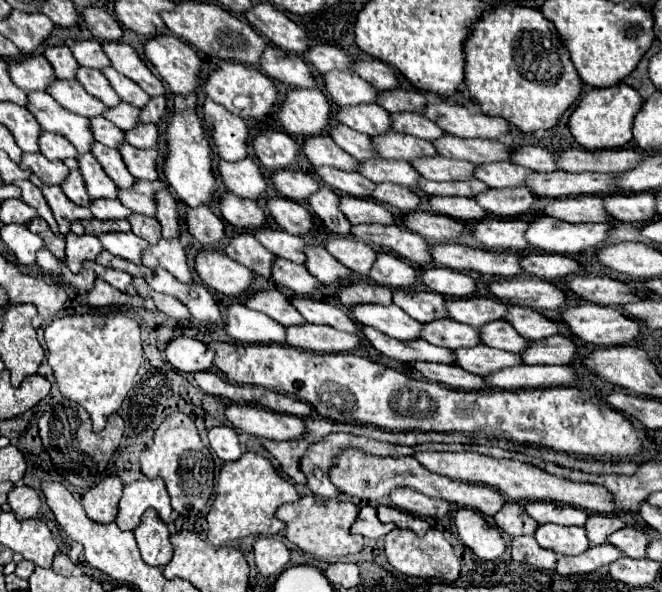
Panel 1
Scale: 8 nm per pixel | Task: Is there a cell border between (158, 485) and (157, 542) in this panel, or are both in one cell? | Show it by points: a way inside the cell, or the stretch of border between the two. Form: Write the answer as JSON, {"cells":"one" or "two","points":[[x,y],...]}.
{"cells":"two","points":[[134,531],[134,528],[138,526],[141,517],[148,508],[156,510],[160,518],[167,523]]}

